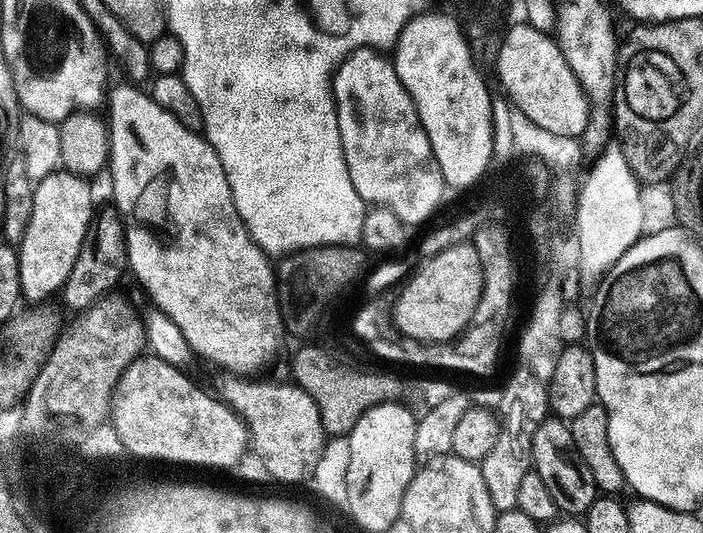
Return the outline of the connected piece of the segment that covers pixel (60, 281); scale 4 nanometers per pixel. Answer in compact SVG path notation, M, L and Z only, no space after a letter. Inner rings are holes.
M55 170L35 181L32 209L18 245L20 295L25 301L42 302L63 289L94 215L92 188L88 184L91 183L85 177L71 170Z

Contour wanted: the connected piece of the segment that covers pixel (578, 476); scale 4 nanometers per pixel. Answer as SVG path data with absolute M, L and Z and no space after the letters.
M563 419L543 420L538 426L538 430L534 430L531 467L538 474L538 478L542 478L546 490L550 490L550 498L554 498L557 509L565 517L583 517L588 507L595 502L598 495L596 478L586 466L586 462L582 462L582 458L574 446L572 429Z

